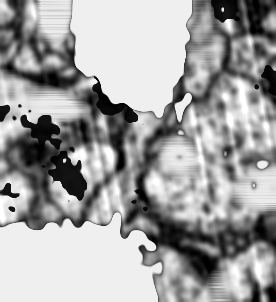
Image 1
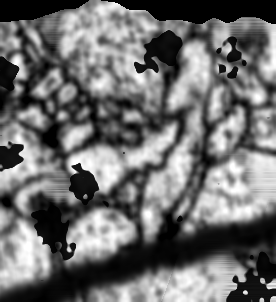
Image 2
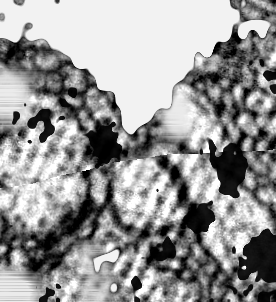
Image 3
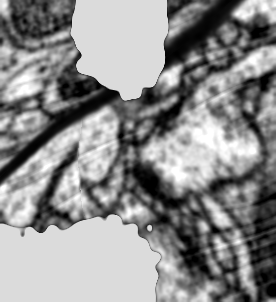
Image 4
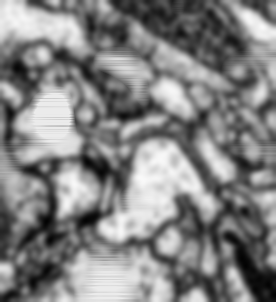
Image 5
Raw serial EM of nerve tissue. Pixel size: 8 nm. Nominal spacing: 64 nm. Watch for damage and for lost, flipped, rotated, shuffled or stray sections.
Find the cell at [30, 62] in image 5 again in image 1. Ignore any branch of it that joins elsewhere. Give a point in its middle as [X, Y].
[203, 65]

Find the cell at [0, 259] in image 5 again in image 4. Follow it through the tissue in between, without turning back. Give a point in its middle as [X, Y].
[222, 249]

